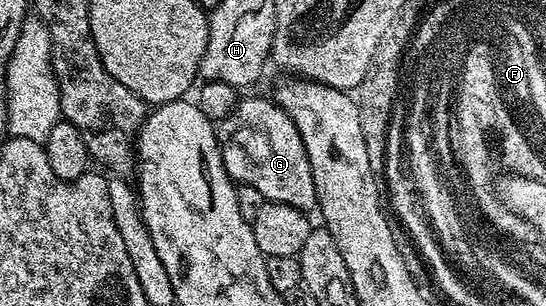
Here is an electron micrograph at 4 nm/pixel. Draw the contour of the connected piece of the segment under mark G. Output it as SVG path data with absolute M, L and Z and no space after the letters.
M242 97L233 111L216 123L217 143L225 171L234 183L259 188L270 202L312 211L317 206L315 180L311 176L311 164L307 160L299 128L281 106L265 98Z

